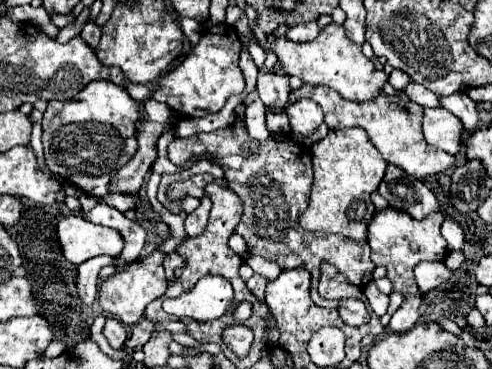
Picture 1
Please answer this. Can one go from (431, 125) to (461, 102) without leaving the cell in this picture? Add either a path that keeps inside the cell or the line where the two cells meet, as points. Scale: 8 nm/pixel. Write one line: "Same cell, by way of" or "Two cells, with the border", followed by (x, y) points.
Two cells, with the border (440, 106), (442, 106), (444, 109), (447, 109), (450, 113), (456, 115), (456, 117), (464, 124), (465, 129)

